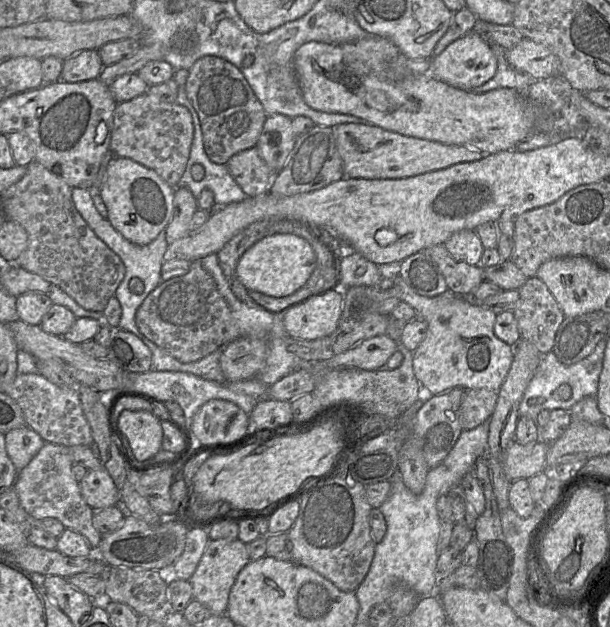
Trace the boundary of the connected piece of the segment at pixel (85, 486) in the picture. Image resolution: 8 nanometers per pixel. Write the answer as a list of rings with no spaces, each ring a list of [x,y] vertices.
[[[104,468],[89,470],[79,485],[85,502],[94,511],[120,505],[119,489]]]

